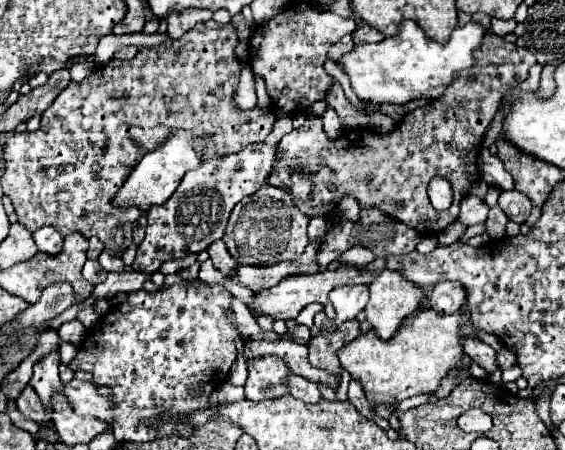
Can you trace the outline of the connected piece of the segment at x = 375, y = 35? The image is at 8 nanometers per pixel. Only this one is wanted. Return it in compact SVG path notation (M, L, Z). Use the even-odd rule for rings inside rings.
M361 25L355 33L353 33L353 41L355 41L355 47L363 45L363 43L379 43L383 41L385 35L379 33L377 29L373 29L371 25Z

